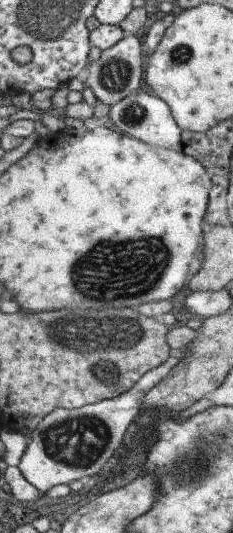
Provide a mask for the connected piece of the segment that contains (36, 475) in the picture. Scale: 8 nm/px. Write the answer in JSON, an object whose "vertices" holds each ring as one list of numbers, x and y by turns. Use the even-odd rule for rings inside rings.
{"vertices":[[179,354,171,356,165,362,165,366,149,372,141,380,141,384,137,384,137,388,131,388,129,392,125,392,125,396,119,396,113,400,103,400,99,404,91,404,91,406,85,406,79,410,57,408,57,410,53,410,53,414,45,416,45,420,33,432,31,444,19,466,23,478,31,486,35,486,39,490,39,494,49,492,55,486,67,486,75,480,81,482,81,478,85,478,87,482,97,478,97,474,105,468,105,464,113,462,113,454,119,450,119,446,123,444,123,440,129,432,129,426,135,422,135,416,141,410,145,394,155,384,159,384,165,376,169,376,169,372,177,366,177,362,179,362]]}

